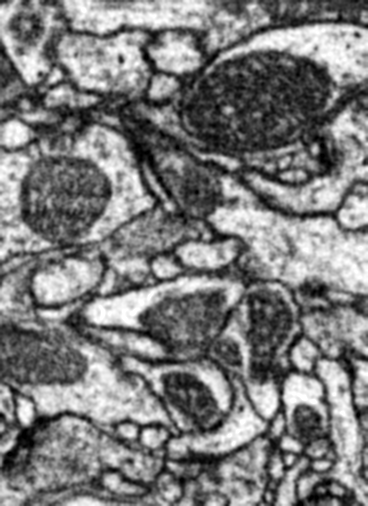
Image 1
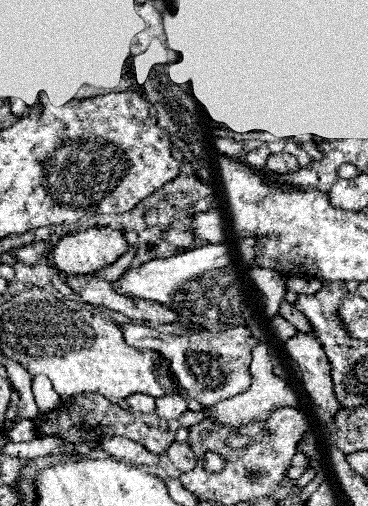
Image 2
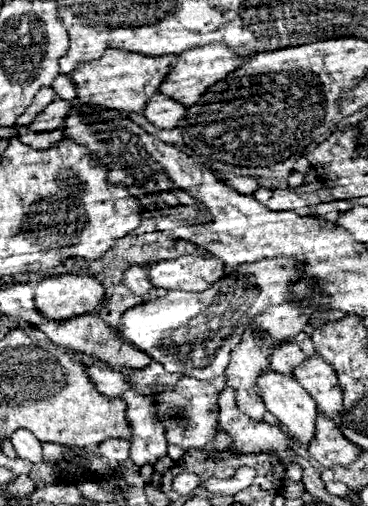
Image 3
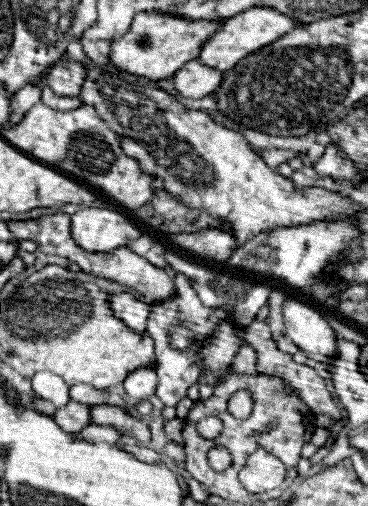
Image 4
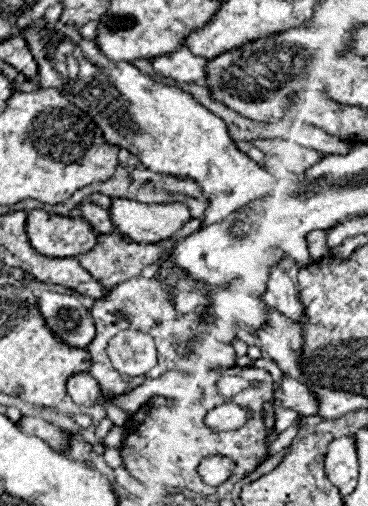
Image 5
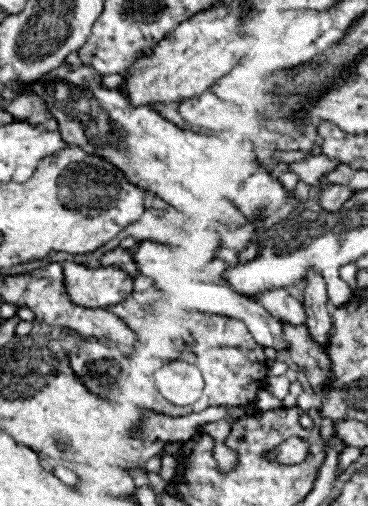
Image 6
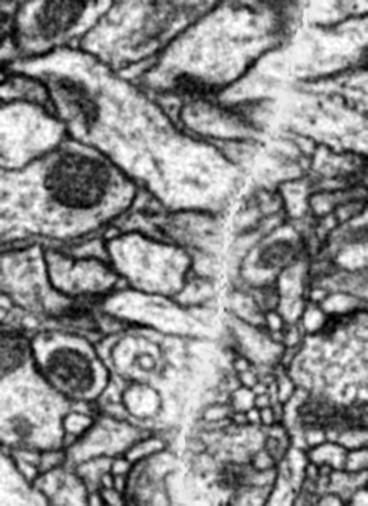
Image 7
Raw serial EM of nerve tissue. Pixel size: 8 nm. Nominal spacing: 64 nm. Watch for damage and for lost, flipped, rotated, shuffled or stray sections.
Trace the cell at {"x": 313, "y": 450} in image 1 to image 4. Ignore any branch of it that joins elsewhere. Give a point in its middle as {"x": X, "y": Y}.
{"x": 365, "y": 404}

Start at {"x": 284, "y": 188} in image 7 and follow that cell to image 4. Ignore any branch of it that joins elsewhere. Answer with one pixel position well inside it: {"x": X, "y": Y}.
{"x": 273, "y": 157}

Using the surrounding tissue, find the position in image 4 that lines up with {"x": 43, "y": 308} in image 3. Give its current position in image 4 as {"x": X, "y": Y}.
{"x": 77, "y": 244}

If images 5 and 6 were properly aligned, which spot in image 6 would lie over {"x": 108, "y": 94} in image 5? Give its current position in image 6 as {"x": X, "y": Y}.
{"x": 131, "y": 144}

